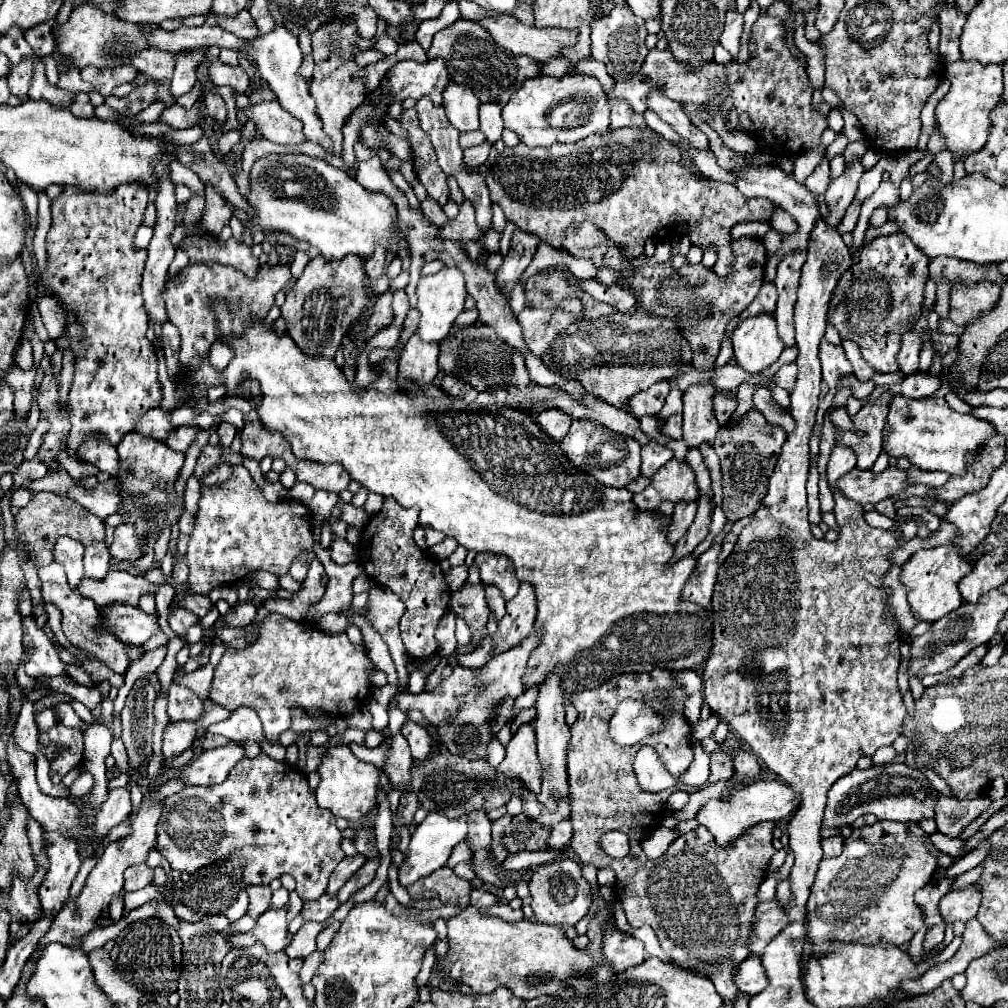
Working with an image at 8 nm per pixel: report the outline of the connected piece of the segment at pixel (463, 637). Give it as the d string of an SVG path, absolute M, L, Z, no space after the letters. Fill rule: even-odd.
M461 617L456 618L456 641L458 645L468 645L470 643L470 631L468 631L468 625Z

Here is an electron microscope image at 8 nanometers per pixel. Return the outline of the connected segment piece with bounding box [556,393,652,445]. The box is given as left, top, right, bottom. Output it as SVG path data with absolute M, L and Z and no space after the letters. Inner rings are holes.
M562 393L562 397L558 399L556 405L558 405L558 409L566 411L574 419L594 421L598 425L614 429L616 433L634 437L640 445L648 445L652 441L646 433L642 433L640 423L632 413L626 413L624 409L616 409L616 407L612 407L600 399L594 399L592 395L586 395L586 401L582 405L578 405L570 399L568 393Z

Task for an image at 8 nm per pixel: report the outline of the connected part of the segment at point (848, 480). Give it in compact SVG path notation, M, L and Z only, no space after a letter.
M854 467L838 479L836 487L844 497L860 505L878 503L892 493L902 491L900 487L906 487L906 471L900 471L898 467L888 467L884 473L876 475L872 471L862 471Z

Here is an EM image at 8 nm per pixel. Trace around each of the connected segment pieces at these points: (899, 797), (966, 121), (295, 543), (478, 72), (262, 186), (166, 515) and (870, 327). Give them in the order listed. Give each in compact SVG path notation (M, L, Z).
M904 763L872 765L866 771L854 769L846 777L840 777L828 791L828 803L822 819L822 827L846 827L854 819L866 813L874 813L878 819L890 821L920 821L924 817L934 817L938 791L930 785L926 775Z
M959 60L954 63L950 63L946 67L946 75L948 75L948 81L952 83L948 95L938 101L936 105L936 127L938 131L942 133L942 137L946 139L946 149L952 151L954 159L960 161L964 155L974 155L978 153L984 145L986 145L986 139L988 139L988 131L990 131L990 109L998 103L1002 91L1004 91L1004 85L1002 85L1002 65L981 65L979 62L969 64L969 61Z
M234 465L228 481L202 487L200 491L200 511L186 553L190 569L190 589L186 593L208 595L210 589L240 581L246 573L254 571L286 575L298 555L310 551L312 529L308 507L292 499L268 503L246 467Z
M464 19L456 21L454 25L434 35L432 47L428 49L428 59L436 59L436 57L440 57L446 63L446 69L452 81L470 87L482 103L506 105L526 79L534 79L540 75L538 61L526 55L506 53L506 49L502 49L500 45L494 45L486 29L482 29L480 25L474 25L472 21L464 21Z
M268 155L268 157L262 157L262 159L258 159L258 161L254 163L254 167L252 167L252 173L250 173L250 187L252 187L252 191L250 191L248 201L250 201L250 205L252 205L252 207L256 209L256 213L258 213L256 217L250 217L250 221L252 221L258 229L262 229L262 231L286 231L286 233L294 235L296 239L310 241L310 245L314 245L314 247L320 249L320 253L326 257L326 261L338 261L338 259L344 259L346 255L356 255L360 261L366 261L366 259L370 259L370 257L374 255L374 249L376 249L378 245L382 245L388 255L398 257L400 251L402 251L400 243L406 241L406 233L398 227L398 221L396 221L394 203L392 203L386 195L382 195L382 193L370 193L370 191L366 191L362 185L356 183L356 179L352 179L348 173L342 173L342 171L334 169L334 167L332 167L330 163L326 163L324 159L314 159L314 157L308 157L308 155Z
M136 433L122 437L116 451L120 457L120 471L116 475L116 481L122 497L118 515L124 517L124 523L136 527L136 535L142 541L146 541L150 535L158 537L164 527L176 525L184 513L184 499L180 499L174 489L174 483L184 465L184 453L168 449L162 441L138 437Z
M894 233L886 237L874 239L868 247L862 249L860 253L860 263L852 265L844 275L842 281L838 281L838 289L834 289L834 301L830 305L830 317L828 321L836 325L840 337L852 339L859 346L859 349L867 363L870 363L874 369L896 369L894 357L898 355L898 345L900 337L906 329L906 321L918 313L924 301L924 285L928 277L928 257L922 257L918 249L914 249L914 243L904 235L904 233Z

